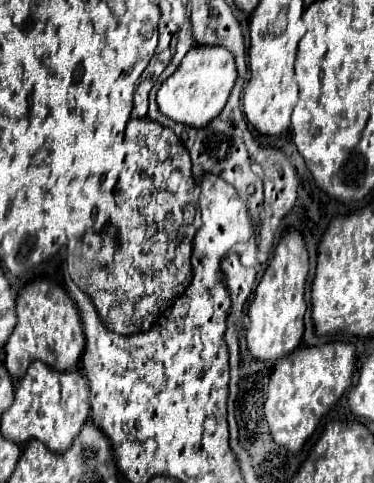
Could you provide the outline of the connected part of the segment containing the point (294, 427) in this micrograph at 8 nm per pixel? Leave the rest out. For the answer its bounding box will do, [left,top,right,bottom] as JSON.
[264,341,354,451]

